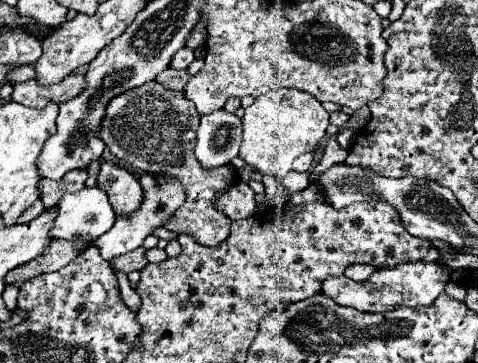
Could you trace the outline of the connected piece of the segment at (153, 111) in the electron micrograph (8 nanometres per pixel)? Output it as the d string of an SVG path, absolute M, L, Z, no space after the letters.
M150 81L148 85L116 95L116 99L108 103L106 117L100 125L100 139L108 145L114 157L130 163L134 169L178 177L186 191L186 203L174 213L166 229L178 235L190 233L200 245L216 247L230 231L230 219L214 209L216 193L236 183L236 169L232 165L224 165L214 171L204 171L200 167L194 157L198 123L200 115L182 91L170 91L164 85Z

